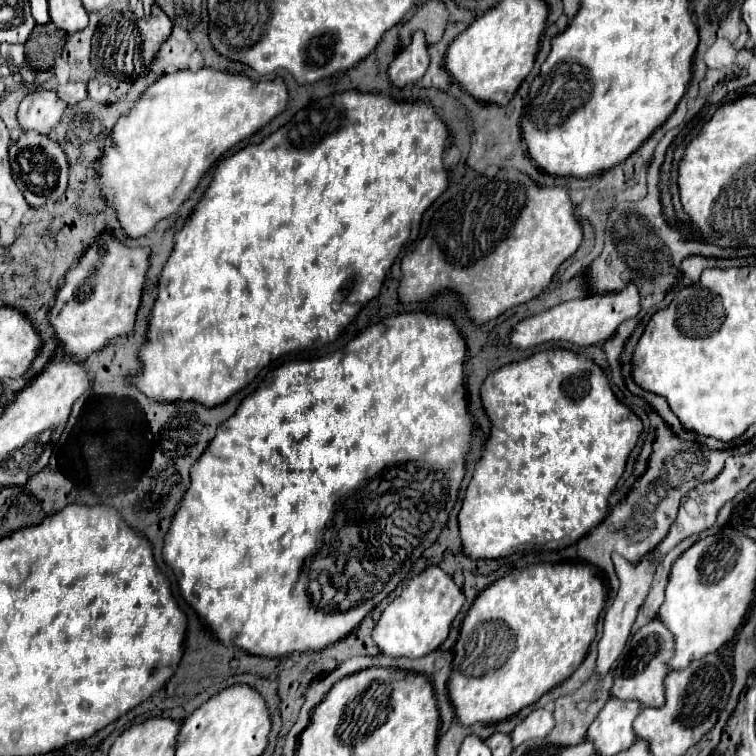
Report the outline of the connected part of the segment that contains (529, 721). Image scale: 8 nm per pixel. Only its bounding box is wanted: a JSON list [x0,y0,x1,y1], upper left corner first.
[513,708,555,746]

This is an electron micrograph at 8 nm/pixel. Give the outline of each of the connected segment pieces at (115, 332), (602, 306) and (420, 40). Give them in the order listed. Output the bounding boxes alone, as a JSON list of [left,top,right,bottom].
[[49,234,149,362],[511,284,641,350],[387,32,429,88]]

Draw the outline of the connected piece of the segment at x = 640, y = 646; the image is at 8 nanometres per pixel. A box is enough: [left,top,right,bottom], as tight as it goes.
[611,618,673,706]

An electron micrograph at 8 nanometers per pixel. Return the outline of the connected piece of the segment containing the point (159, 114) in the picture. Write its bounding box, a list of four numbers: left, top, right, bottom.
[99,68,287,238]

